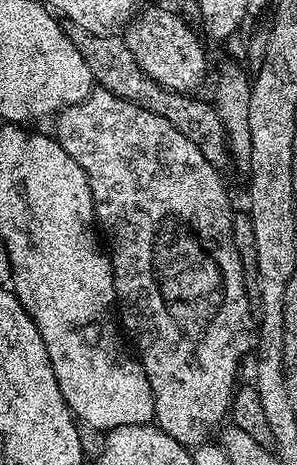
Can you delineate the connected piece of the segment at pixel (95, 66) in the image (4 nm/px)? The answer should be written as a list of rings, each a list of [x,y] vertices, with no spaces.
[[[72,24],[68,25],[65,31],[71,42],[75,44],[76,50],[83,56],[84,62],[92,72],[94,81],[102,89],[111,91],[120,98],[126,98],[129,102],[139,104],[143,108],[171,120],[171,124],[175,128],[179,128],[179,132],[183,132],[183,136],[187,136],[187,140],[194,142],[199,148],[199,152],[203,152],[203,156],[207,156],[207,160],[212,166],[225,168],[225,165],[230,165],[229,144],[225,140],[225,129],[217,115],[216,105],[209,103],[208,106],[203,99],[193,98],[197,96],[190,96],[180,90],[169,90],[157,81],[151,80],[139,68],[128,41],[122,35],[121,37],[119,34],[102,36]]]

